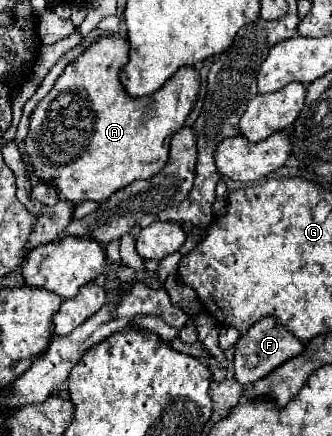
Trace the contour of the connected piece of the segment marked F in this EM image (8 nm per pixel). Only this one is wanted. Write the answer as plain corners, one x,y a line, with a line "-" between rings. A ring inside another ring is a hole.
264,318
264,322
256,322
256,326
252,326
252,330
246,332
246,338
248,342
244,342
242,336
234,346
234,370
236,370
234,378
244,386
254,384
256,380
270,374
274,368
282,366
288,358
300,356
304,350
304,344
298,338
294,338
284,326
276,324
274,318

